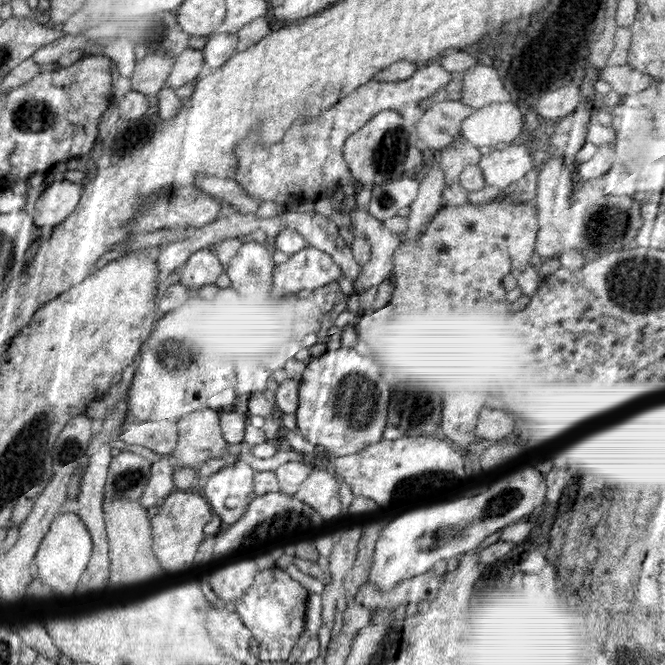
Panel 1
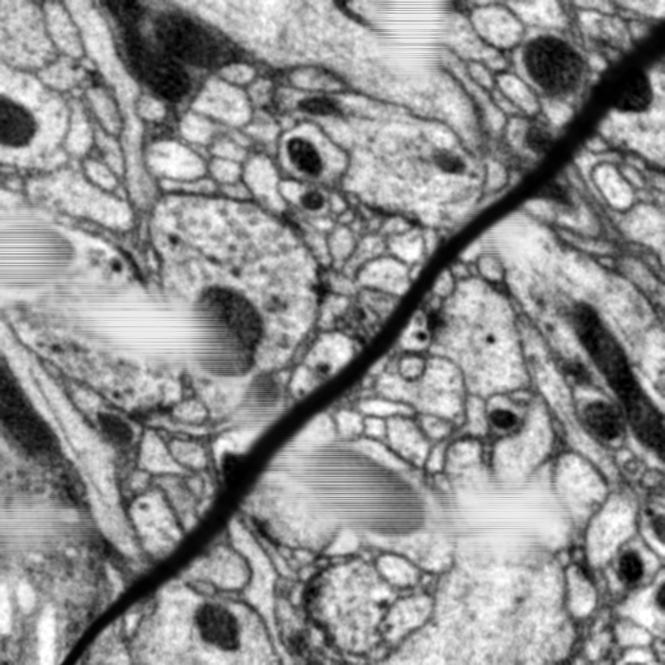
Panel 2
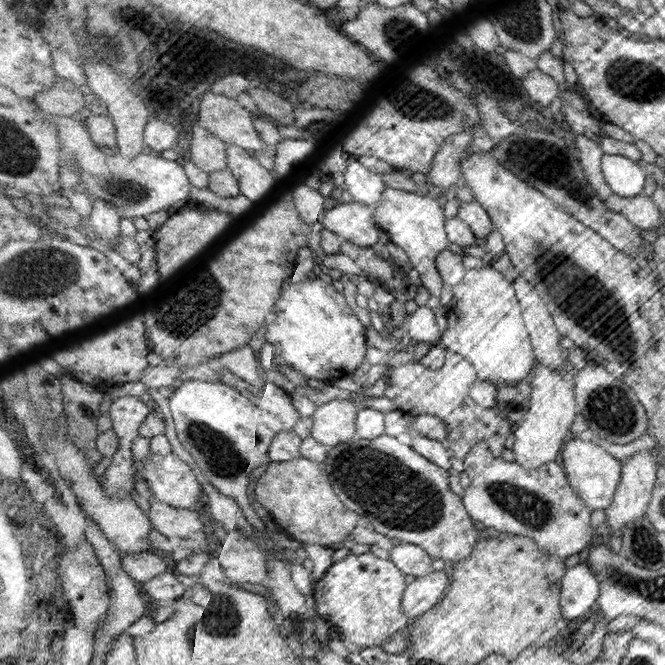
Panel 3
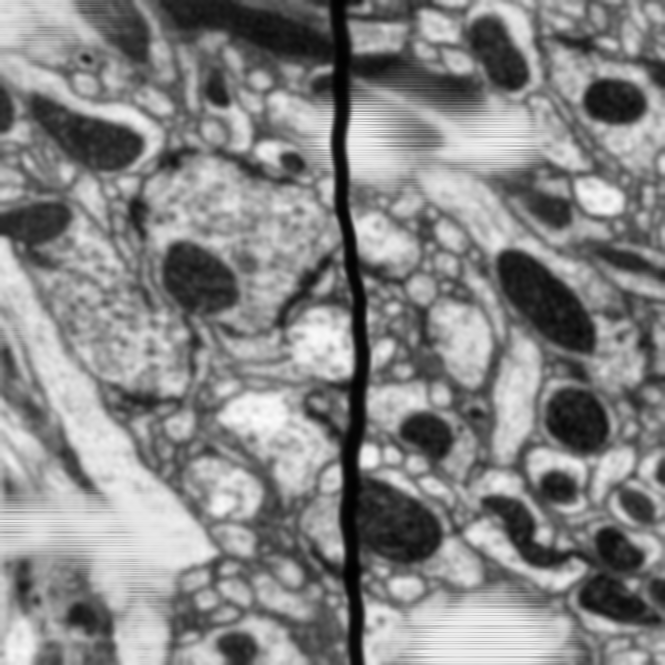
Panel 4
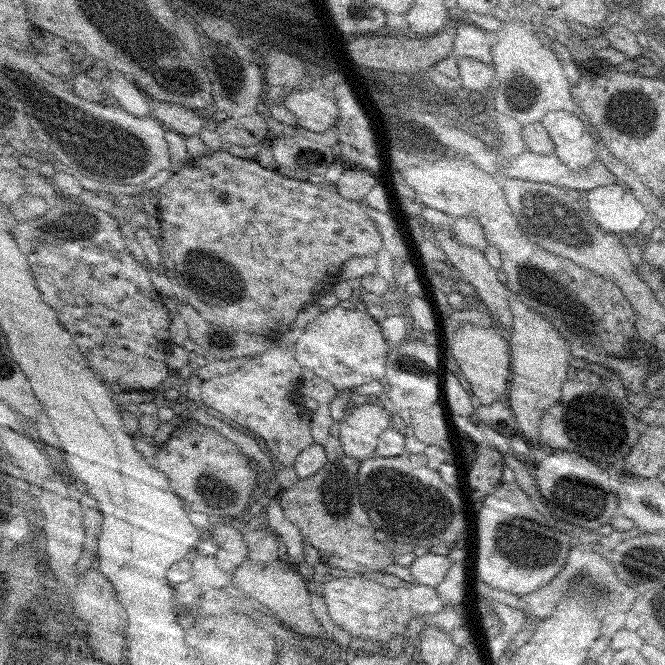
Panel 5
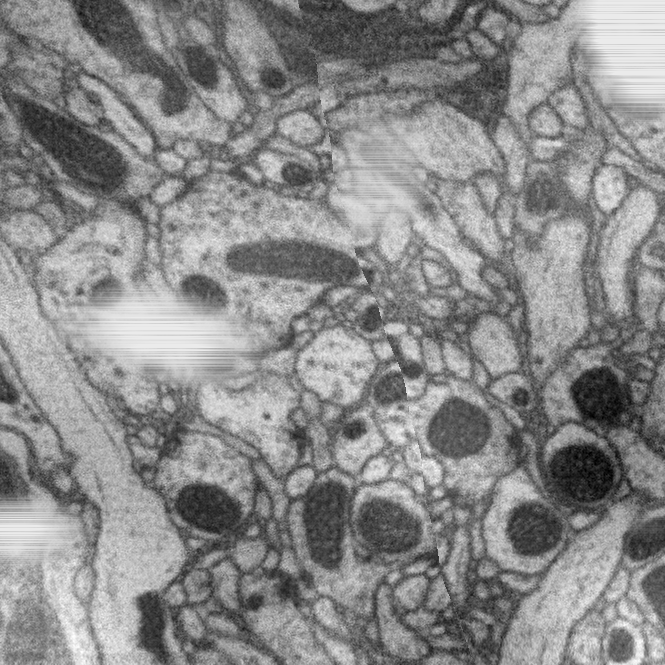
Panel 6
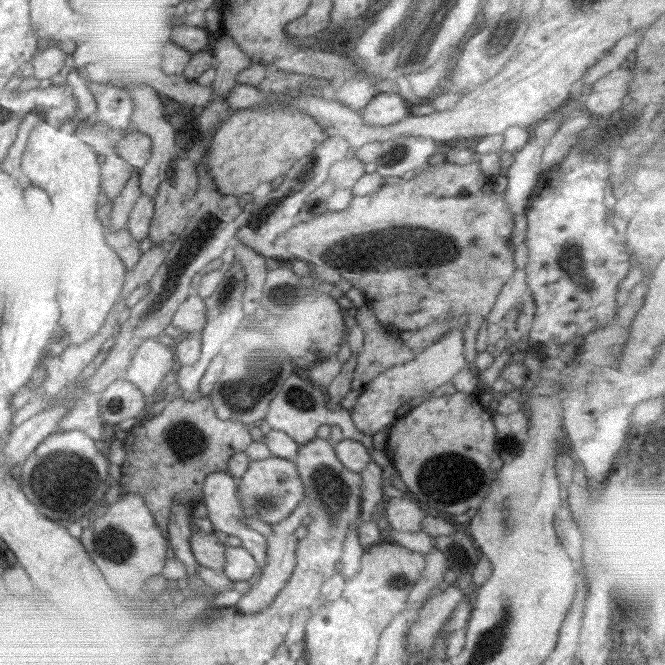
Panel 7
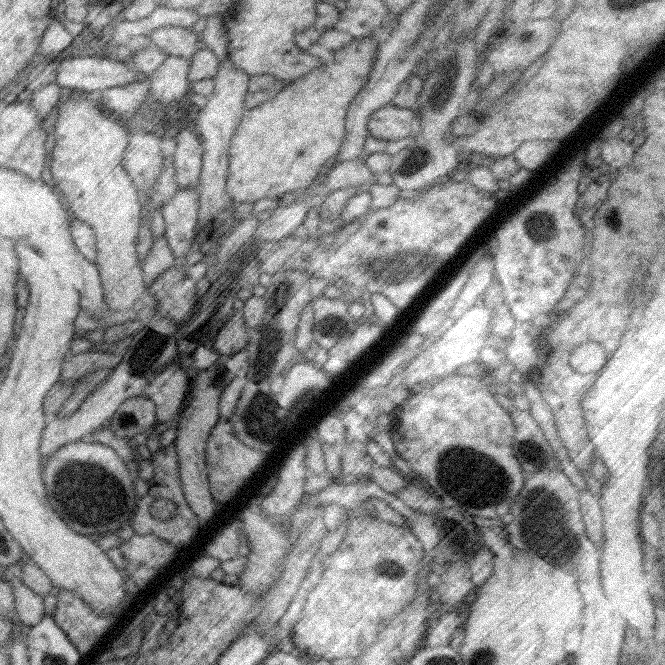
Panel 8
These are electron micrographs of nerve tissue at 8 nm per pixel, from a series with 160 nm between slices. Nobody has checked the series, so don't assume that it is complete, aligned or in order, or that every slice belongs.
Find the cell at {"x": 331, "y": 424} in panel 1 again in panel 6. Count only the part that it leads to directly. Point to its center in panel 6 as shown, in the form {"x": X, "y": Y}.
{"x": 337, "y": 366}

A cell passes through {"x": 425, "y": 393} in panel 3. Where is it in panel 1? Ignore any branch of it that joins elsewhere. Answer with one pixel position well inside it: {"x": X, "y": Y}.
{"x": 197, "y": 437}

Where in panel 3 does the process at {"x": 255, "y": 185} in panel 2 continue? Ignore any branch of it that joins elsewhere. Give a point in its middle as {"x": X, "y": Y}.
{"x": 256, "y": 184}

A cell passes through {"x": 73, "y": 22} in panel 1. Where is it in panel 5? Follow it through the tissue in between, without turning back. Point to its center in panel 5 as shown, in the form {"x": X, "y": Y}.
{"x": 568, "y": 0}

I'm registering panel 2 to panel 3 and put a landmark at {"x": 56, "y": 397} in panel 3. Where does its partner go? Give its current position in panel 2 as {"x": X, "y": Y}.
{"x": 98, "y": 426}

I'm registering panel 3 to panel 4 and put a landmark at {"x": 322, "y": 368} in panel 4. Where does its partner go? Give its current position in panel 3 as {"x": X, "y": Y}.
{"x": 312, "y": 350}

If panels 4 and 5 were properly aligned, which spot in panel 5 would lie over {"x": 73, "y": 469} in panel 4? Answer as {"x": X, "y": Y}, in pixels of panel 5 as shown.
{"x": 53, "y": 458}

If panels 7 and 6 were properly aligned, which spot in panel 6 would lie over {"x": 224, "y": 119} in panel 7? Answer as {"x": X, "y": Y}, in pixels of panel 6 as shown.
{"x": 450, "y": 93}

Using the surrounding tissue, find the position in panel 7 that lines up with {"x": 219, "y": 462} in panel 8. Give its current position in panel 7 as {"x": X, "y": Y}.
{"x": 198, "y": 445}

